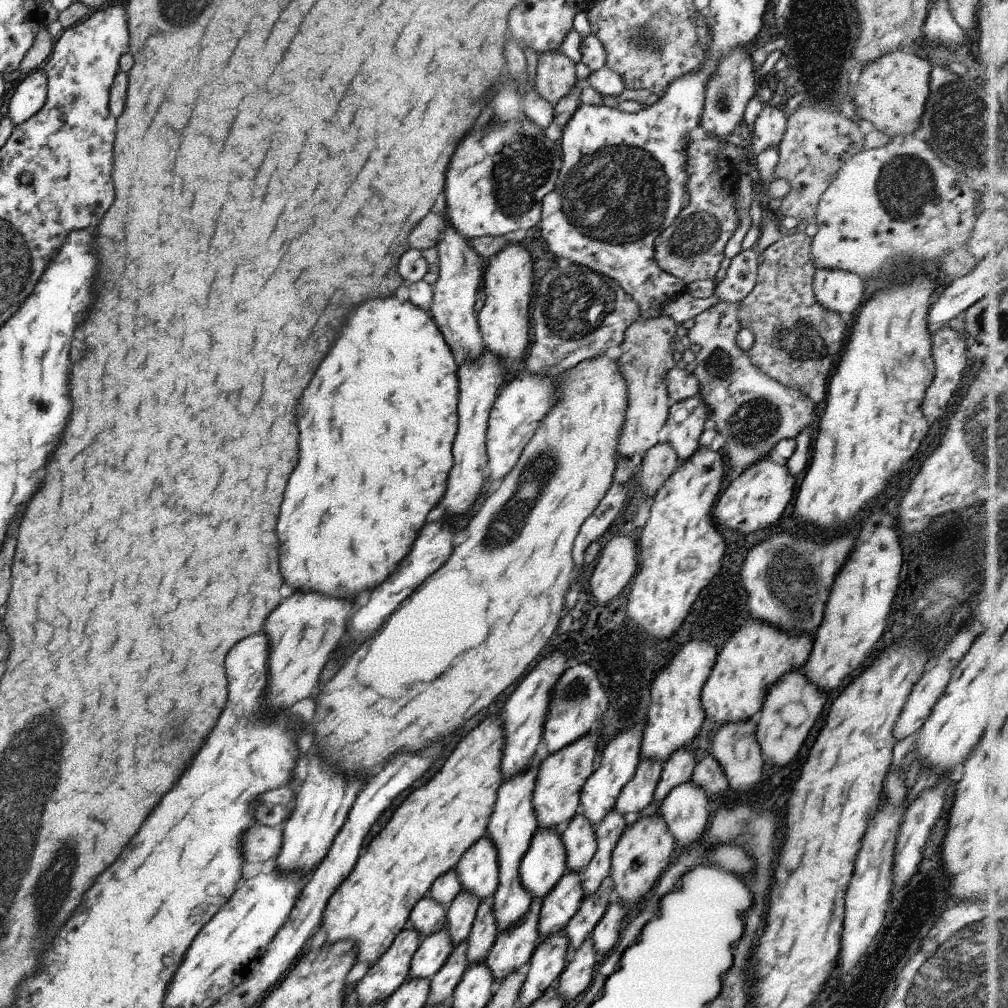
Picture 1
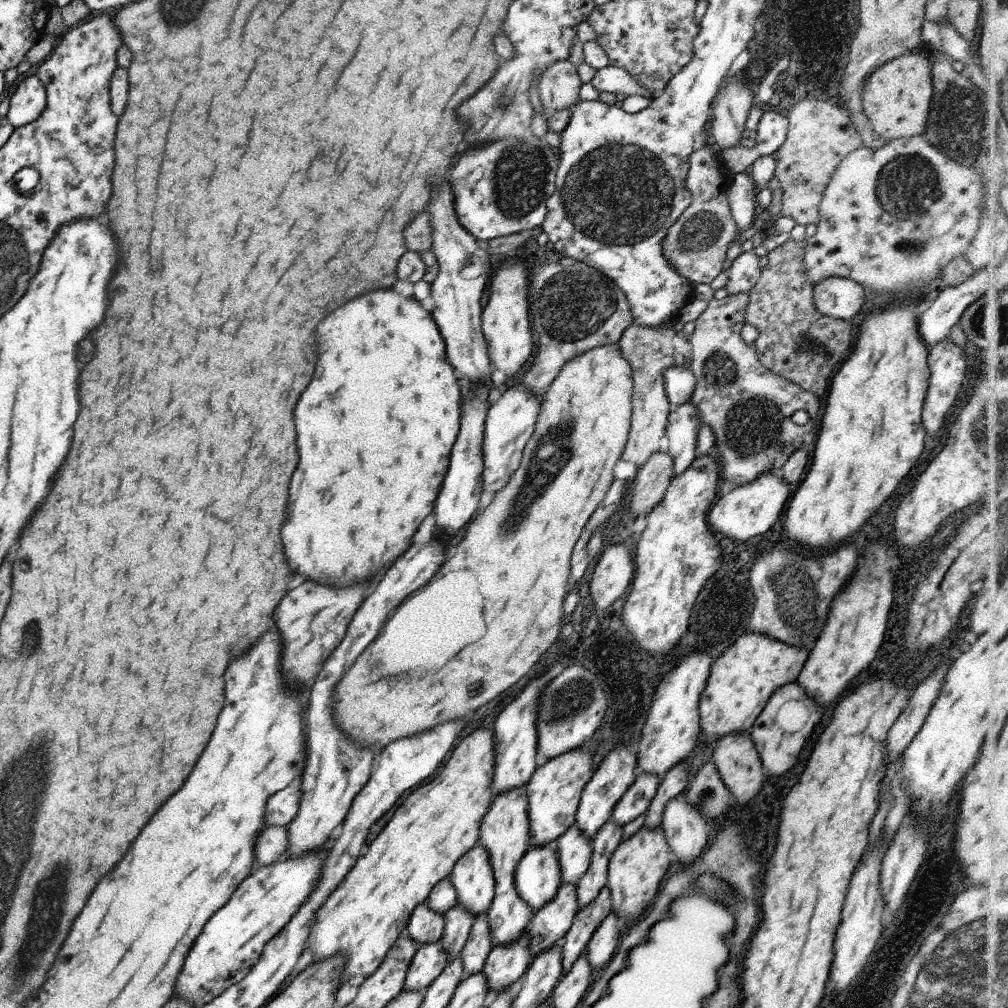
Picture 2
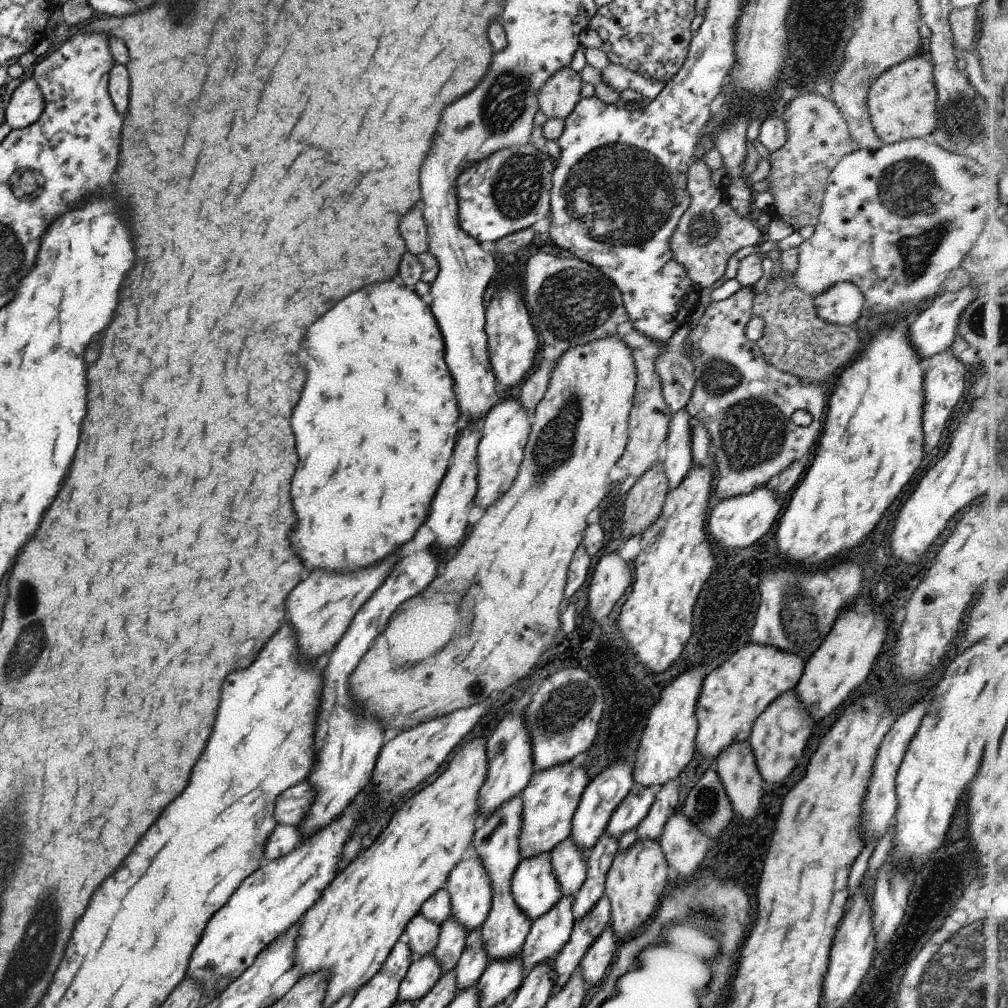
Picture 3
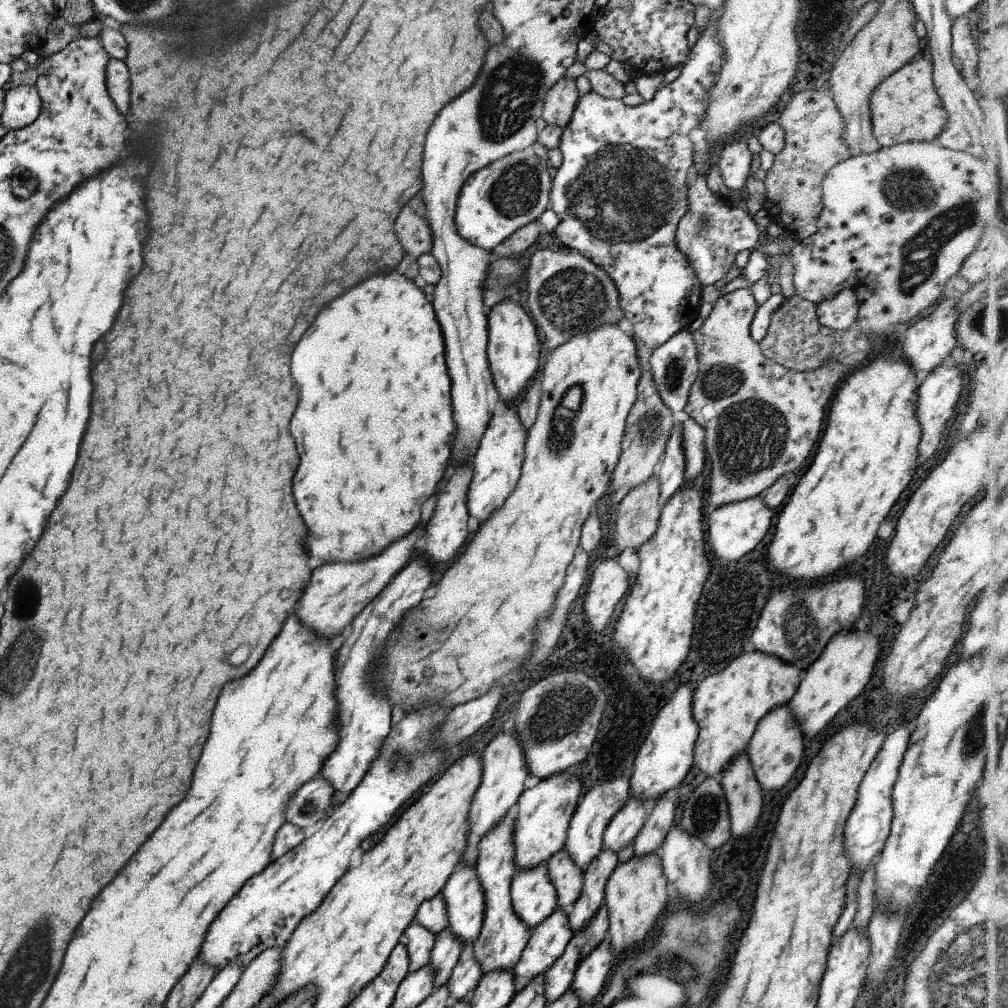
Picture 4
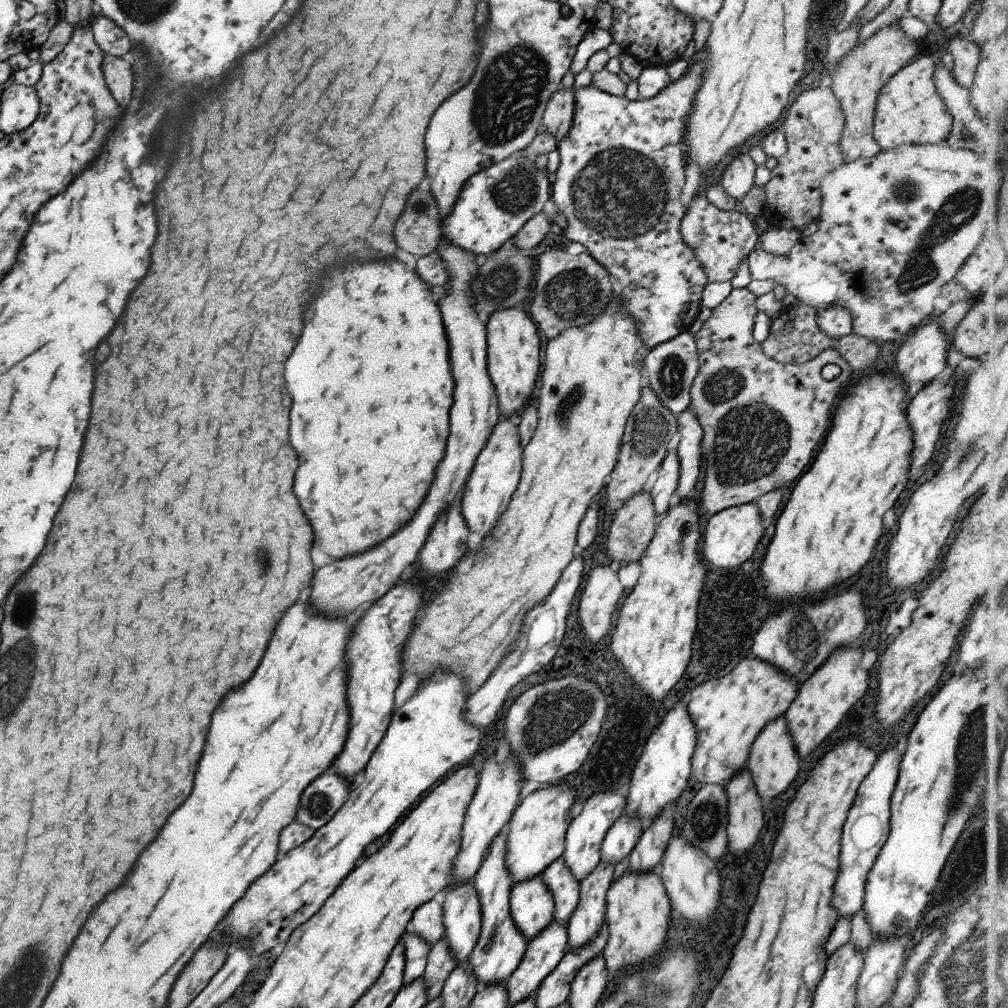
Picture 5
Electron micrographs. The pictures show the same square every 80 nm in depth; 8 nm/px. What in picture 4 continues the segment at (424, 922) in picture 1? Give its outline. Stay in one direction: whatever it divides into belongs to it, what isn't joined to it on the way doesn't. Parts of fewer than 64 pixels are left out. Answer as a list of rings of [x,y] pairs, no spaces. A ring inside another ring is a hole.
[[[412,922],[405,928],[402,943],[407,952],[407,960],[409,960],[407,974],[409,972],[415,972],[421,966],[428,964],[434,938],[433,934],[427,928],[421,928],[419,924]]]

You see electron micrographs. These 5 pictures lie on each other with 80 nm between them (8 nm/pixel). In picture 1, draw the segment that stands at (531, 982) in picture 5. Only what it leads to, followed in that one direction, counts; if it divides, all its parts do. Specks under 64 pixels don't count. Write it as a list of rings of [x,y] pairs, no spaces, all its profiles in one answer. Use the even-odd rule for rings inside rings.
[[[565,871],[554,887],[542,898],[538,914],[538,942],[546,936],[563,930],[567,921],[575,914],[583,898],[580,877],[575,871]]]

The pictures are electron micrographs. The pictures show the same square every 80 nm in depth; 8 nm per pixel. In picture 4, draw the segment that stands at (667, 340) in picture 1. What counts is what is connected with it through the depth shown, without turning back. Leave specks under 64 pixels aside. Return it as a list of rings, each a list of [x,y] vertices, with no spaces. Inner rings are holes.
[[[641,371],[641,376],[637,382],[637,391],[637,400],[631,406],[625,420],[623,442],[620,445],[621,453],[613,473],[611,473],[610,486],[613,492],[624,486],[627,486],[629,492],[631,488],[639,486],[641,482],[645,482],[647,478],[651,477],[653,466],[657,464],[659,456],[663,453],[665,444],[675,427],[671,419],[672,412],[660,400],[653,380],[651,380],[650,372]]]

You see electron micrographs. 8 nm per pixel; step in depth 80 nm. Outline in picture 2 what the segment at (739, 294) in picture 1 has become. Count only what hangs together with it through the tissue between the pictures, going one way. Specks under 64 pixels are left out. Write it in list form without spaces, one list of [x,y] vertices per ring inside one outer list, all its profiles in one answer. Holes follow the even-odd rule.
[[[751,251],[740,253],[732,260],[727,269],[728,276],[723,287],[728,295],[748,293],[757,282],[759,269],[757,267],[758,257]]]

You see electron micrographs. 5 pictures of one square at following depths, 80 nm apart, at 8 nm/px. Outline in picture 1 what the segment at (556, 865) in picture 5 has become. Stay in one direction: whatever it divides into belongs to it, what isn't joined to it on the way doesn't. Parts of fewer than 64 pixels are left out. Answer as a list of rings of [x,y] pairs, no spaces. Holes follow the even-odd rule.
[[[579,806],[579,810],[568,820],[567,827],[563,830],[562,834],[560,834],[560,839],[562,840],[566,854],[566,871],[578,872],[582,870],[596,849],[595,828],[585,816],[582,815],[580,808],[581,806]]]

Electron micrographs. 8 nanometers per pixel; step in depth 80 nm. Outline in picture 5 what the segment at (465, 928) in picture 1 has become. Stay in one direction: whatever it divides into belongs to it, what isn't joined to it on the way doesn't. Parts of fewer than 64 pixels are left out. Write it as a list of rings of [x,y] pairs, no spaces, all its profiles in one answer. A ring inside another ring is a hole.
[[[443,939],[430,946],[425,969],[422,975],[425,986],[425,1000],[435,1000],[440,994],[445,978],[455,969],[455,960]]]

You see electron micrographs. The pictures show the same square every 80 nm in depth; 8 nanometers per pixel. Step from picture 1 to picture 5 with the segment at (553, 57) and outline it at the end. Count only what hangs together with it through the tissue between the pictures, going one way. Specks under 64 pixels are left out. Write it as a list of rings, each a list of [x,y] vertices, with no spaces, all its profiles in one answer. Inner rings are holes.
[[[560,86],[556,92],[553,92],[553,96],[547,100],[542,114],[542,124],[545,126],[545,132],[555,138],[556,145],[567,136],[573,122],[573,112],[573,88]]]

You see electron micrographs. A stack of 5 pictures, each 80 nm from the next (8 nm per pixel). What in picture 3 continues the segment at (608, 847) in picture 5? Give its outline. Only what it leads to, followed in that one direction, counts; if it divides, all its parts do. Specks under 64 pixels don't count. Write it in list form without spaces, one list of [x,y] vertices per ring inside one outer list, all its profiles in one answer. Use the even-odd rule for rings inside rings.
[[[634,784],[611,813],[605,831],[618,840],[623,832],[635,828],[647,814],[655,791],[655,788]]]

